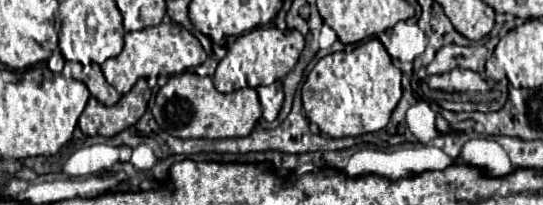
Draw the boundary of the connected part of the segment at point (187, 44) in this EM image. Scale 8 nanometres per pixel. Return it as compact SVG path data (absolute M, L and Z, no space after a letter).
M168 16L158 26L144 28L138 32L128 32L124 42L126 42L124 50L118 56L108 58L102 64L102 72L108 80L108 84L112 84L120 94L126 94L136 84L138 78L156 80L158 76L180 74L188 68L202 64L208 56L200 44L200 40L196 36L192 36L188 30L184 30L184 26L172 22Z

